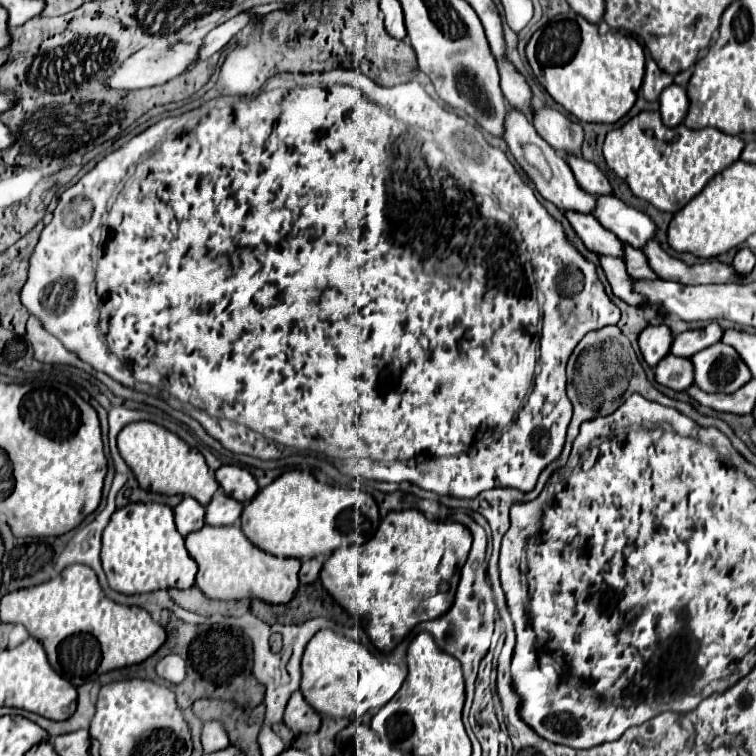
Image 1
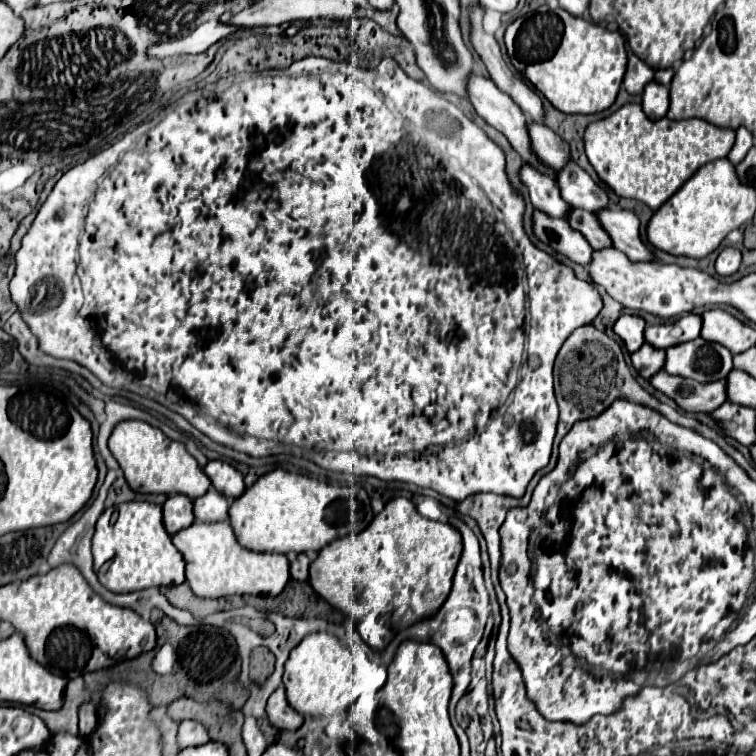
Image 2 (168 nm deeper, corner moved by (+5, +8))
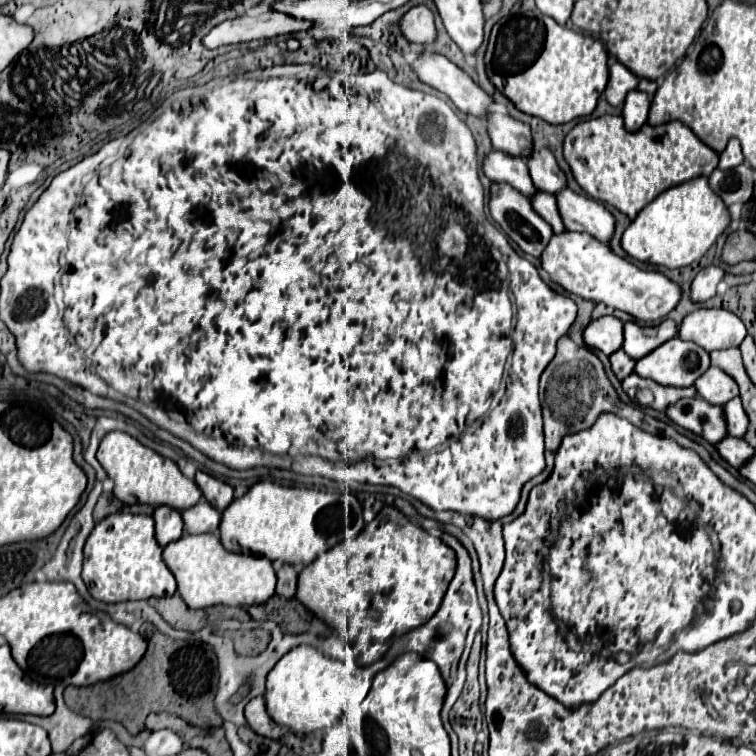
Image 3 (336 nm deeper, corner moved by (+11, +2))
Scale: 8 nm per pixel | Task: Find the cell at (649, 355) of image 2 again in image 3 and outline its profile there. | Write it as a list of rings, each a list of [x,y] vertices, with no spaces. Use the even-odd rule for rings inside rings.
[[[618,350],[618,352],[612,352],[612,354],[610,354],[610,366],[612,366],[614,376],[616,376],[618,380],[622,380],[622,378],[626,378],[626,376],[632,374],[634,362],[632,362],[632,358],[624,356],[622,350]]]

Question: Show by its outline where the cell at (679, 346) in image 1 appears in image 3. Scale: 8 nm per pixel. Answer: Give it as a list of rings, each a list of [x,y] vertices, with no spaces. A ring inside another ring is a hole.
[[[670,318],[662,320],[656,326],[640,326],[636,322],[626,322],[624,324],[624,344],[622,344],[622,350],[632,360],[640,360],[642,356],[652,352],[654,348],[658,348],[666,340],[674,338],[676,332],[678,332],[678,328],[676,328],[676,324]]]

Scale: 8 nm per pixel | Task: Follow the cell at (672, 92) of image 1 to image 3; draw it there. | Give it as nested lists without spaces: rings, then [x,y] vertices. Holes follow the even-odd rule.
[[[640,90],[628,92],[628,96],[624,100],[624,108],[622,108],[624,128],[628,132],[640,130],[640,126],[646,124],[648,110],[650,110],[650,100],[648,100],[648,96],[644,92],[640,92]]]

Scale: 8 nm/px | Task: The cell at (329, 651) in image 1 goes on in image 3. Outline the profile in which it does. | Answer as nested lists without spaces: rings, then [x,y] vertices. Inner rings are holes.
[[[296,646],[266,676],[266,710],[276,724],[286,726],[296,734],[328,728],[342,716],[344,706],[366,698],[372,674],[372,668],[366,668],[366,676],[360,676],[344,662],[326,658],[312,646]]]

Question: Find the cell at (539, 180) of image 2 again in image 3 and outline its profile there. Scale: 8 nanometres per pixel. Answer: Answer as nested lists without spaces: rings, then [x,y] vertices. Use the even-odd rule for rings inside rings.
[[[492,150],[482,160],[482,170],[492,182],[508,182],[516,190],[520,190],[524,196],[532,196],[536,192],[524,158],[504,154],[500,150]]]

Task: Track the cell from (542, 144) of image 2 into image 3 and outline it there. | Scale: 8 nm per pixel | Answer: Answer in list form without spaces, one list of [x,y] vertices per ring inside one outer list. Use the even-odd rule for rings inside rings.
[[[488,112],[484,120],[490,142],[496,150],[510,152],[512,156],[522,156],[522,158],[524,152],[530,152],[528,146],[532,146],[532,136],[528,124],[496,112]]]

